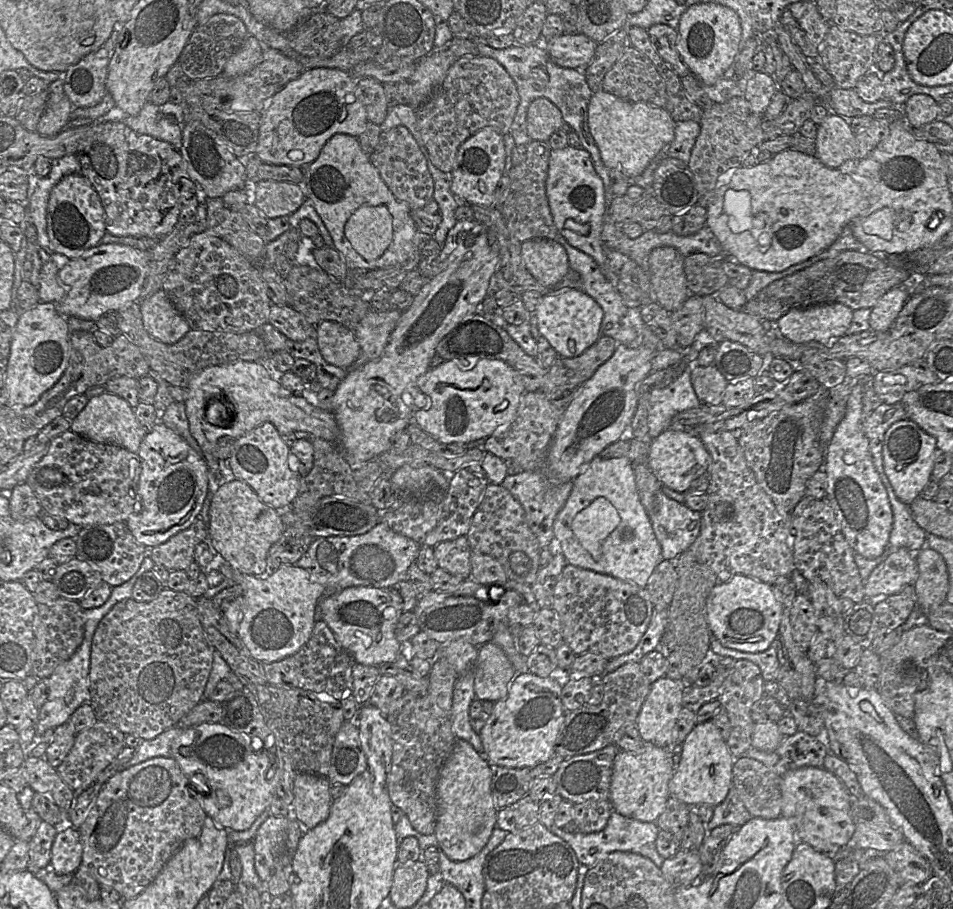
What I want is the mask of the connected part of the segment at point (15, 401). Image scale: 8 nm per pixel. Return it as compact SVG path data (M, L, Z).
M39 302L30 310L20 312L12 336L5 377L9 406L31 406L59 381L69 363L70 334L67 318L52 302Z

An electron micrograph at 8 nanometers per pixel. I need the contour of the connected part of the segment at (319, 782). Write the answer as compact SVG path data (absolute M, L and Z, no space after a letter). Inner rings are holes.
M297 772L293 786L292 817L307 829L324 822L332 804L330 786L327 777Z

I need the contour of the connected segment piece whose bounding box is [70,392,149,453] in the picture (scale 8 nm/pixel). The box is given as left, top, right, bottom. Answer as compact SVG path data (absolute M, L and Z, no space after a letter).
M104 392L88 401L82 412L72 420L70 431L95 442L111 443L138 453L141 442L149 429L138 421L134 408L126 400L115 394Z

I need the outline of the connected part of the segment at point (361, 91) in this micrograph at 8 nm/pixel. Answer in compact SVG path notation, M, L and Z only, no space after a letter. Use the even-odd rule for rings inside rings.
M374 78L357 79L355 97L364 104L367 120L381 125L389 112L383 84Z

